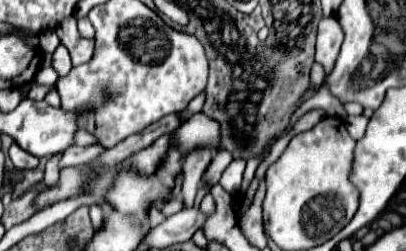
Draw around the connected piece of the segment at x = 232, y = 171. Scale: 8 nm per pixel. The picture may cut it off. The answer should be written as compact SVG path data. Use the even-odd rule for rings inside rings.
M232 160L232 164L224 170L222 178L220 178L220 186L228 192L228 194L236 194L242 182L242 174L244 174L244 160Z

